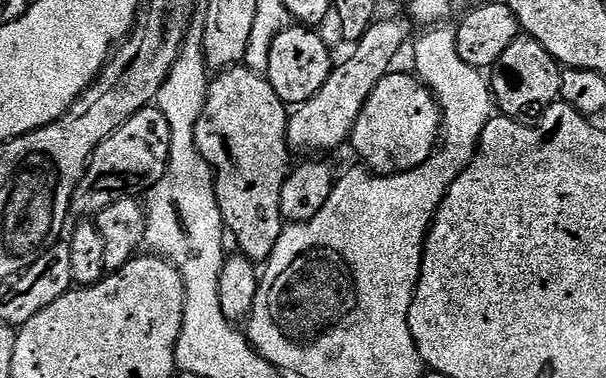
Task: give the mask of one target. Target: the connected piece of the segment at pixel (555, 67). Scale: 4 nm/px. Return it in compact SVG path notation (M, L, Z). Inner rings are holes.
M518 35L515 43L499 55L499 63L491 70L491 88L496 108L506 117L528 118L528 113L544 114L545 108L558 100L561 95L562 66L537 42L528 35Z

